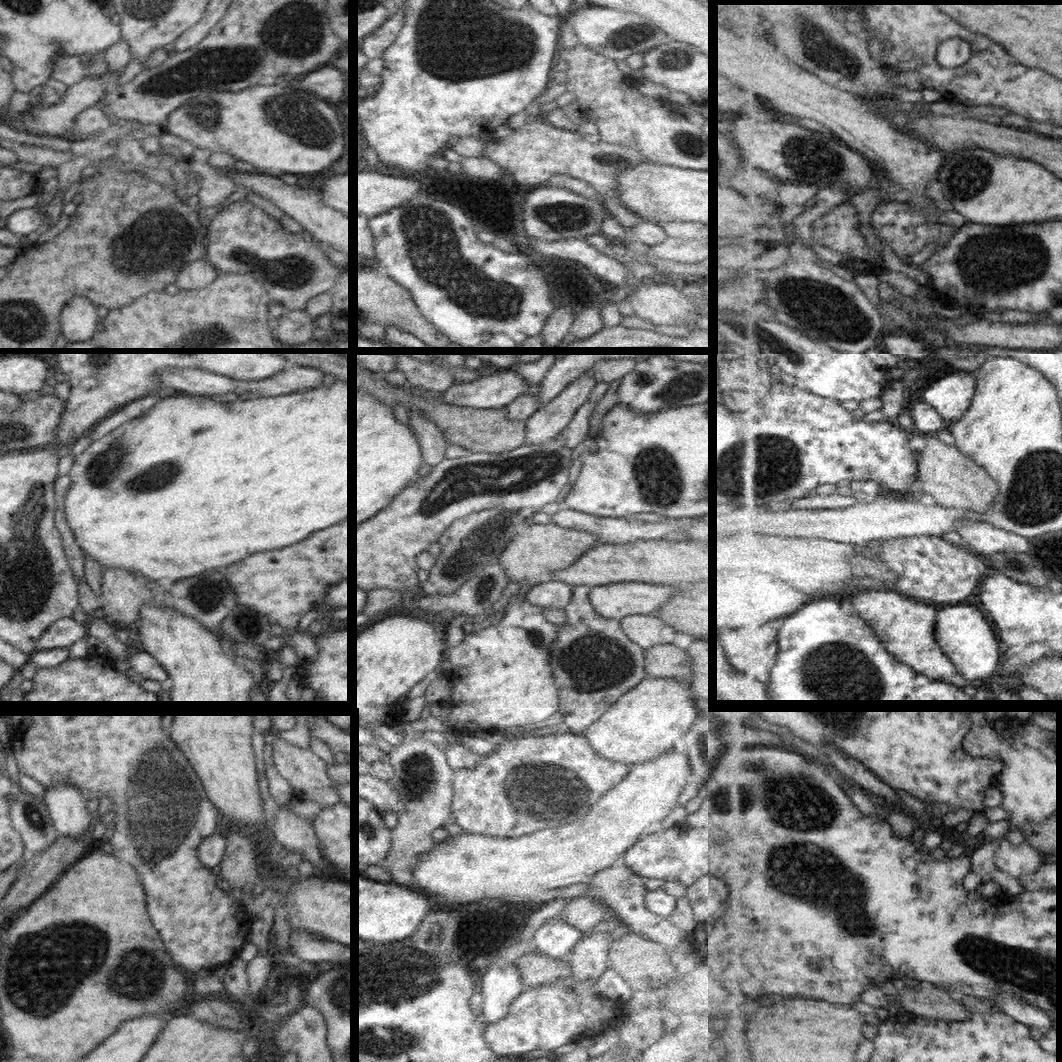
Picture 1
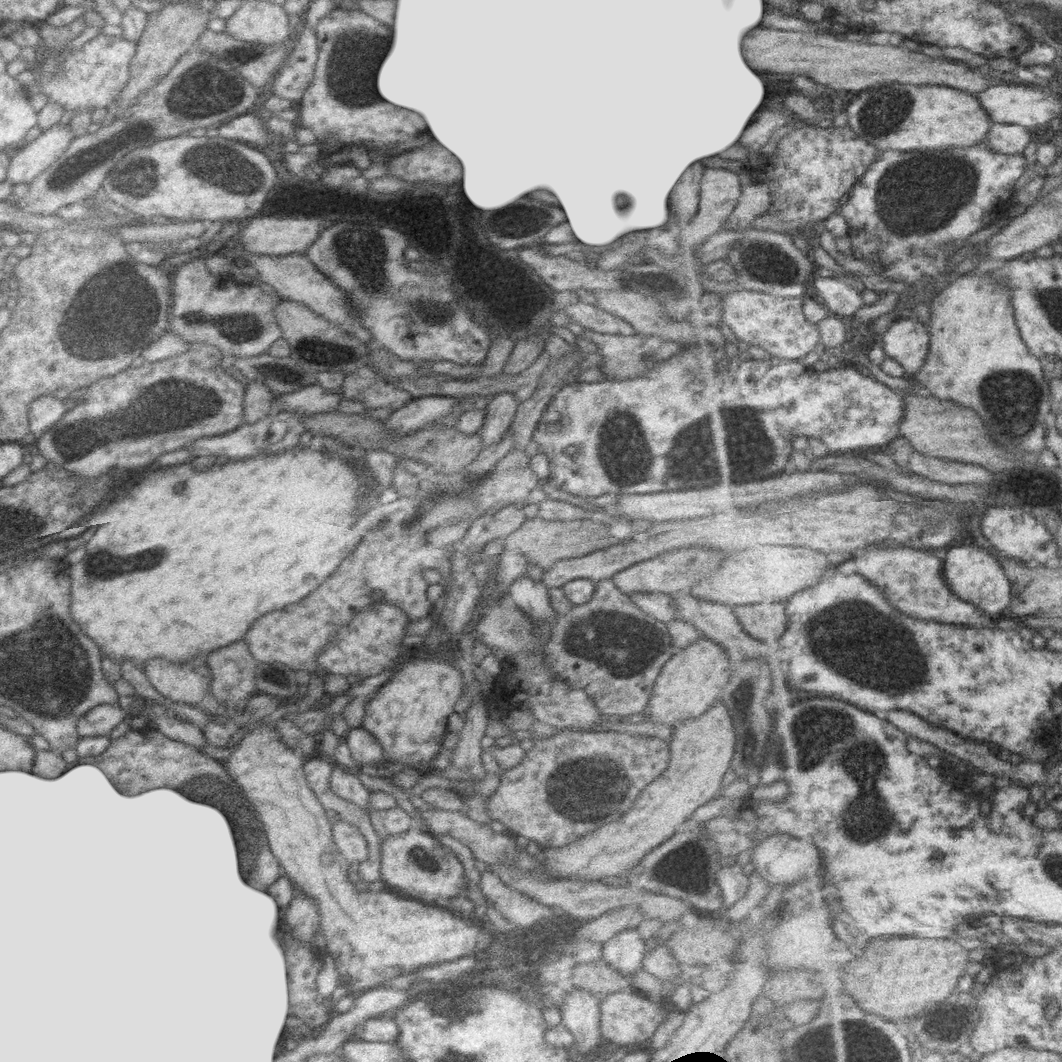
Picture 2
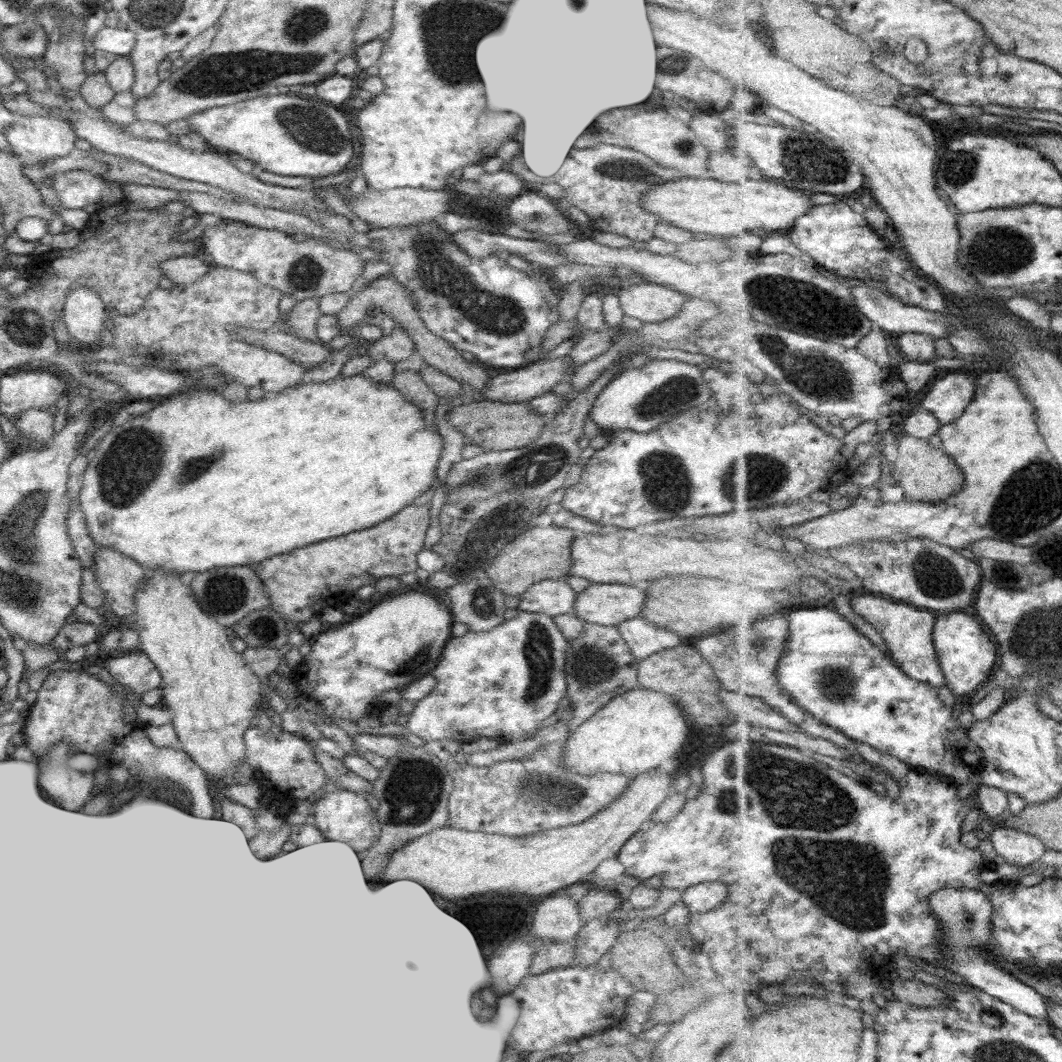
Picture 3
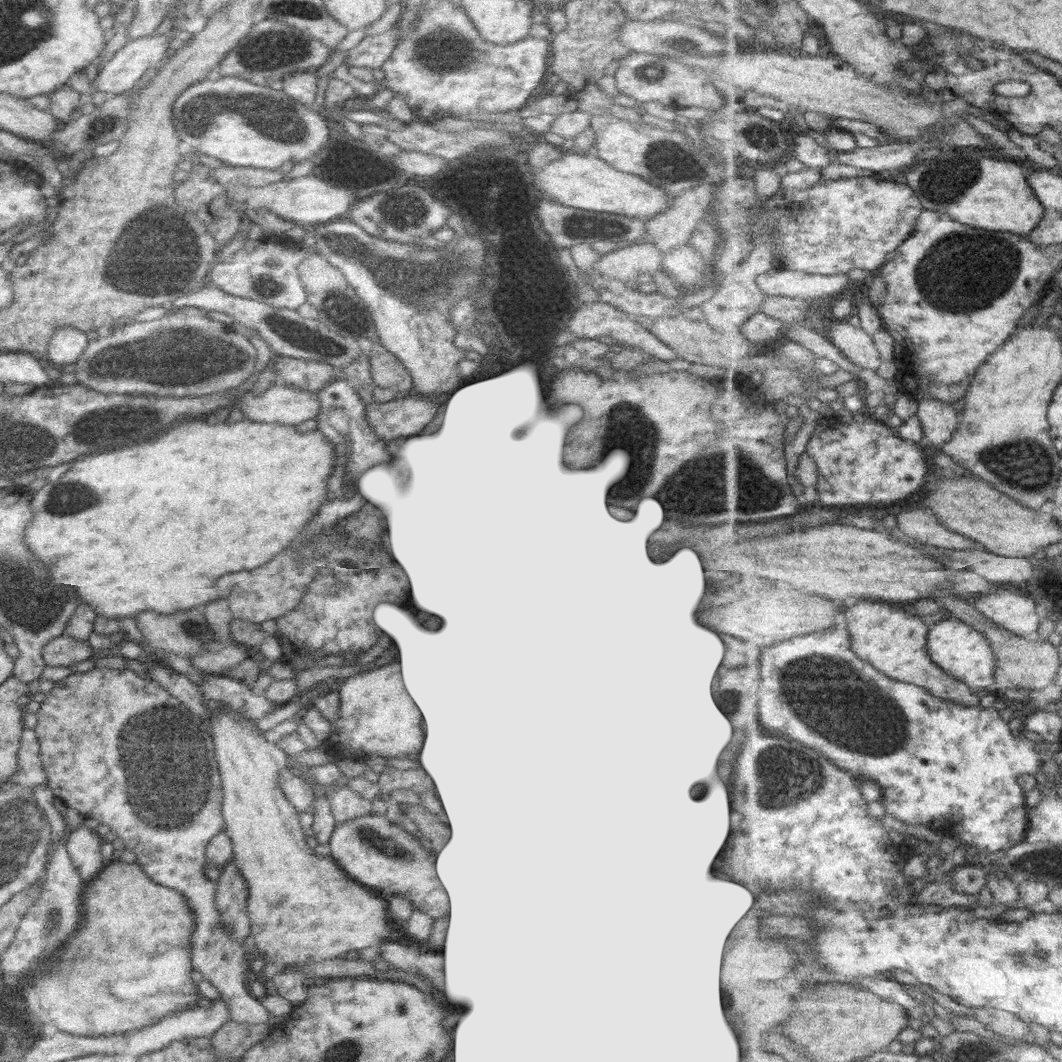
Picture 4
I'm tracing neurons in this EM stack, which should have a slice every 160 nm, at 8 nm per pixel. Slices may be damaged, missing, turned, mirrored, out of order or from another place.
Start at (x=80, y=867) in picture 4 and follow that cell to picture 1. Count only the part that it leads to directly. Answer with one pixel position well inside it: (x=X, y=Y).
(x=67, y=809)

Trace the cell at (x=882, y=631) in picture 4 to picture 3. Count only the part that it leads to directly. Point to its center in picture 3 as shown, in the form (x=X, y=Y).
(x=910, y=634)

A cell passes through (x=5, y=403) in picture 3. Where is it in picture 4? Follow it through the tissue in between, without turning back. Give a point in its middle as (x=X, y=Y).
(x=10, y=367)

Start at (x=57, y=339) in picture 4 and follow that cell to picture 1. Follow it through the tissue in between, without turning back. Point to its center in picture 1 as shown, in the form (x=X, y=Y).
(x=79, y=321)

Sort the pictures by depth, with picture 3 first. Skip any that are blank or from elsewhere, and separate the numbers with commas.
3, 1, 2, 4

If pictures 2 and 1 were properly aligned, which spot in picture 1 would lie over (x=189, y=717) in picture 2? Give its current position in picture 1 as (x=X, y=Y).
(x=146, y=649)

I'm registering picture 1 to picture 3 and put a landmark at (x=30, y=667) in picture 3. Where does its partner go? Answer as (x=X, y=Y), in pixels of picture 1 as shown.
(x=23, y=659)

